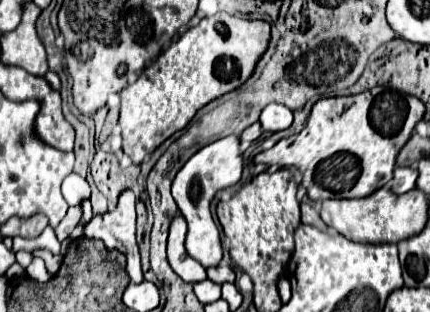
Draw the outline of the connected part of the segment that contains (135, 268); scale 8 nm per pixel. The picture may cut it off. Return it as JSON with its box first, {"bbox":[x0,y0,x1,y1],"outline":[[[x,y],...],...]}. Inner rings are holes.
{"bbox":[84,190,144,284],"outline":[[[124,190],[120,194],[118,206],[112,212],[96,214],[90,222],[84,224],[84,237],[104,240],[108,250],[120,250],[126,254],[128,264],[126,270],[134,284],[144,280],[140,250],[136,242],[136,196],[132,190]]]}

